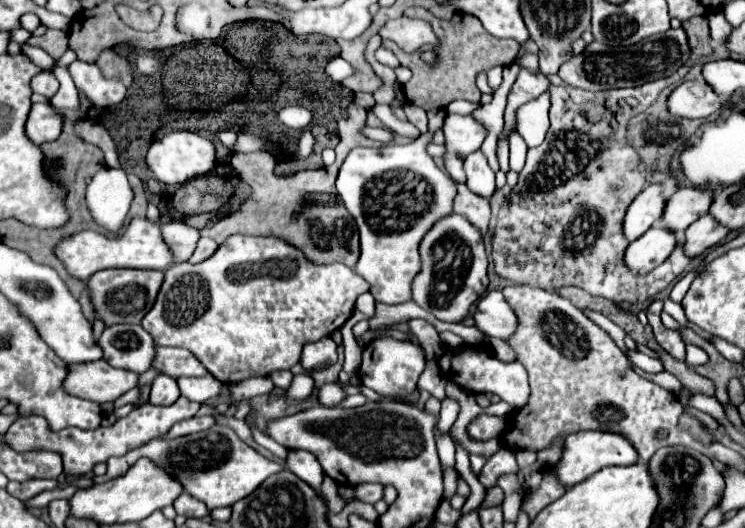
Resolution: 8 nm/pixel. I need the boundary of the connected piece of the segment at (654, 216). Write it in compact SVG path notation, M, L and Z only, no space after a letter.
M648 185L628 207L624 221L622 221L622 235L628 241L638 239L642 233L652 227L664 209L664 197L660 185Z

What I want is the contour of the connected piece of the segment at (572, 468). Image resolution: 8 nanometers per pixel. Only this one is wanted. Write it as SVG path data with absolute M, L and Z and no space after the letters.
M578 431L564 439L564 449L560 461L554 465L554 475L564 487L572 487L596 471L610 467L610 465L634 465L638 463L638 453L630 445L626 437L604 433L604 431Z

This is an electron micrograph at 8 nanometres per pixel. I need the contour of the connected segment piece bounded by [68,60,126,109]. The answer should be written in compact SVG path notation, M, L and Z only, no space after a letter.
M76 60L68 65L68 71L76 88L81 90L96 108L107 109L126 97L126 87L122 85L122 81L102 77L100 69L94 63Z

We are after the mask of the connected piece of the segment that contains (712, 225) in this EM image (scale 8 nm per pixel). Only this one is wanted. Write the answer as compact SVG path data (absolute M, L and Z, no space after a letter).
M702 215L698 221L694 221L686 229L686 241L682 245L684 255L694 259L694 257L702 255L704 251L708 251L710 247L718 245L726 235L728 235L728 229L722 229L722 225L716 225L716 221L712 221L712 217Z

